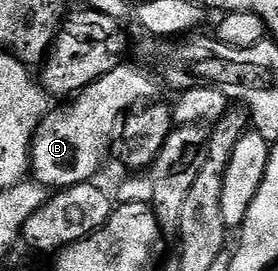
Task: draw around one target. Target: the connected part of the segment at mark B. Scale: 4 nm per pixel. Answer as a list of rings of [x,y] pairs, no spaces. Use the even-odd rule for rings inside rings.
[[[131,62],[122,63],[110,70],[110,74],[102,74],[98,82],[86,86],[83,92],[68,102],[73,104],[65,108],[53,107],[32,135],[30,168],[36,183],[49,190],[59,190],[92,182],[109,159],[108,147],[111,144],[113,147],[114,137],[126,114],[145,102],[157,99],[158,76],[155,71],[152,72],[135,68]]]

